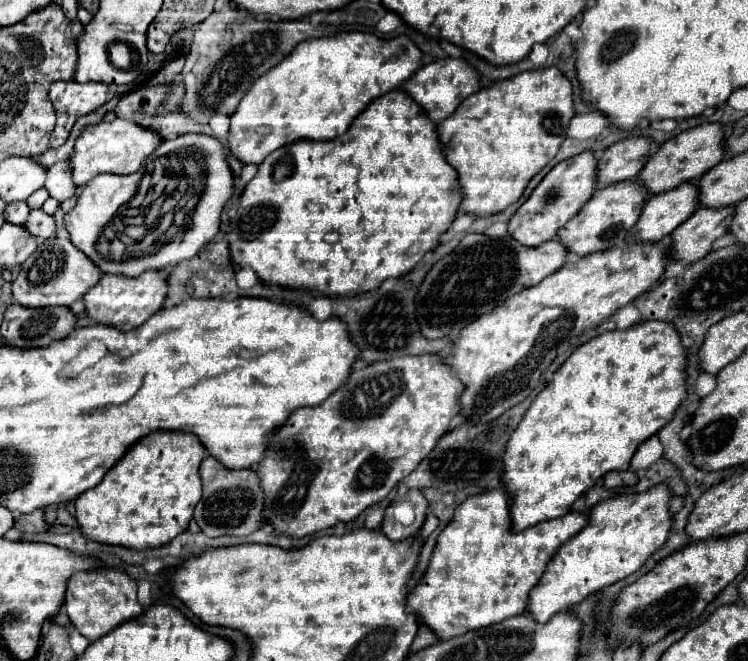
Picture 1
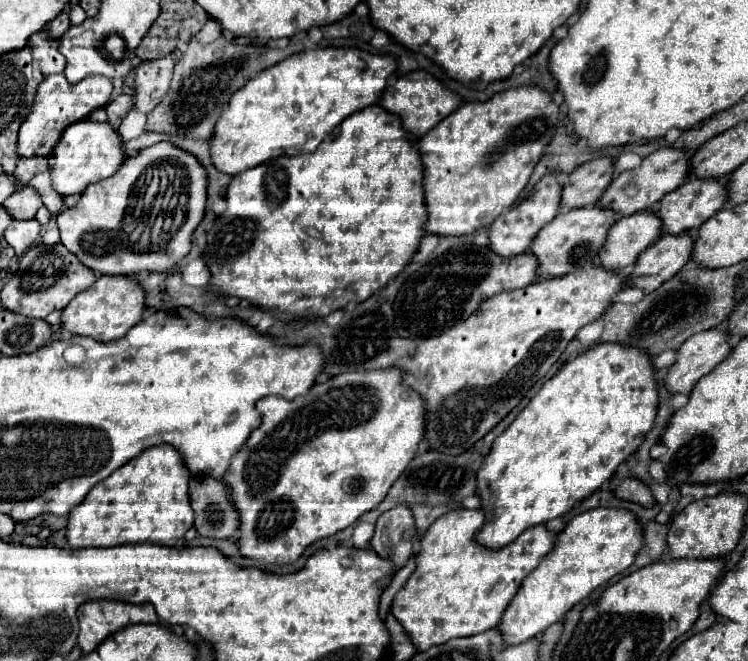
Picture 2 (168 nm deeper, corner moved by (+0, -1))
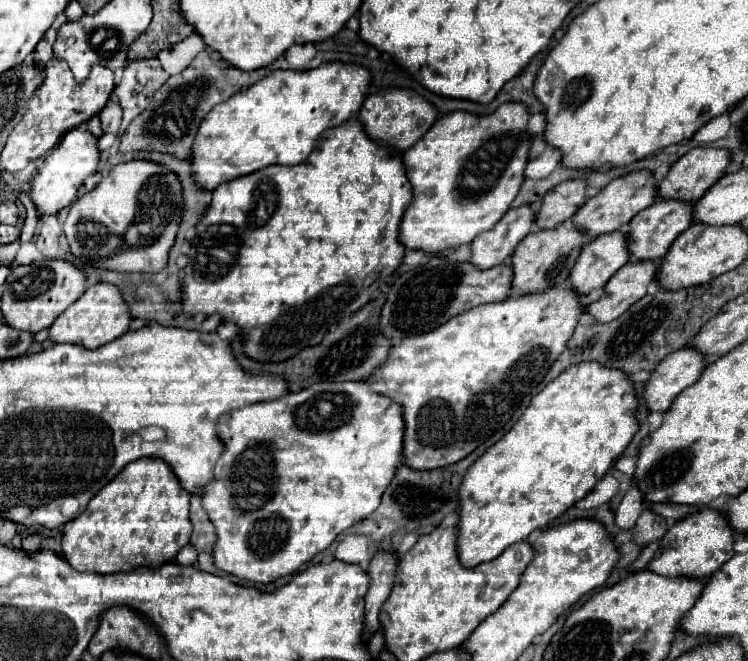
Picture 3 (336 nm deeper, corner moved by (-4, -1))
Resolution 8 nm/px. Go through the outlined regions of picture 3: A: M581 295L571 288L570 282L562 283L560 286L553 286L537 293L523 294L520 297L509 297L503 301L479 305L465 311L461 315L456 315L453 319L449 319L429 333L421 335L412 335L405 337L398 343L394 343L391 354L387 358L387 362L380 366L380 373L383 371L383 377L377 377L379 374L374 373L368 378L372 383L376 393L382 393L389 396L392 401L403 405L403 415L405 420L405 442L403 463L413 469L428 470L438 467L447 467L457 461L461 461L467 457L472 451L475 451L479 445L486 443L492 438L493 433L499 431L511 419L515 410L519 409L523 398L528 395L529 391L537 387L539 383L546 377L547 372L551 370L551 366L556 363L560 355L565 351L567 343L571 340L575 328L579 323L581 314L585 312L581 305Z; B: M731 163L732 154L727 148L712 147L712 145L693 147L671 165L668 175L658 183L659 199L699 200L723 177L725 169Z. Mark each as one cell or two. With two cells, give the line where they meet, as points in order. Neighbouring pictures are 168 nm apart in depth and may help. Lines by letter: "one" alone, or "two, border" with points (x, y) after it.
A: one
B: one

